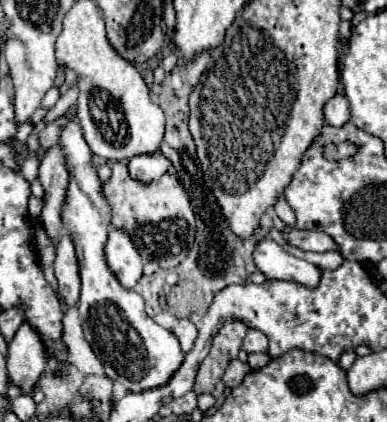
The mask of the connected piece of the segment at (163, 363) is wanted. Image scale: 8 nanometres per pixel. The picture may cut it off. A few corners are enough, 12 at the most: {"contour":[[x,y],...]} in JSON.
{"contour":[[78,121],[58,143],[78,311],[106,375],[164,385],[180,343],[104,259],[110,207]]}

